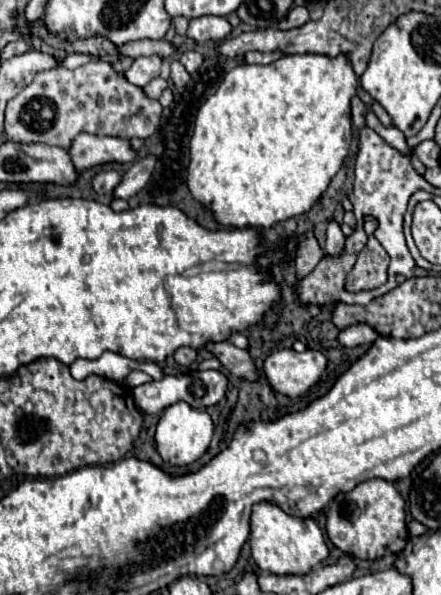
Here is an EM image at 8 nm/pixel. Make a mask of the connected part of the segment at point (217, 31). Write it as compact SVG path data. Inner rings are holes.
M199 16L189 20L187 36L195 42L219 42L231 34L231 24L221 16Z

